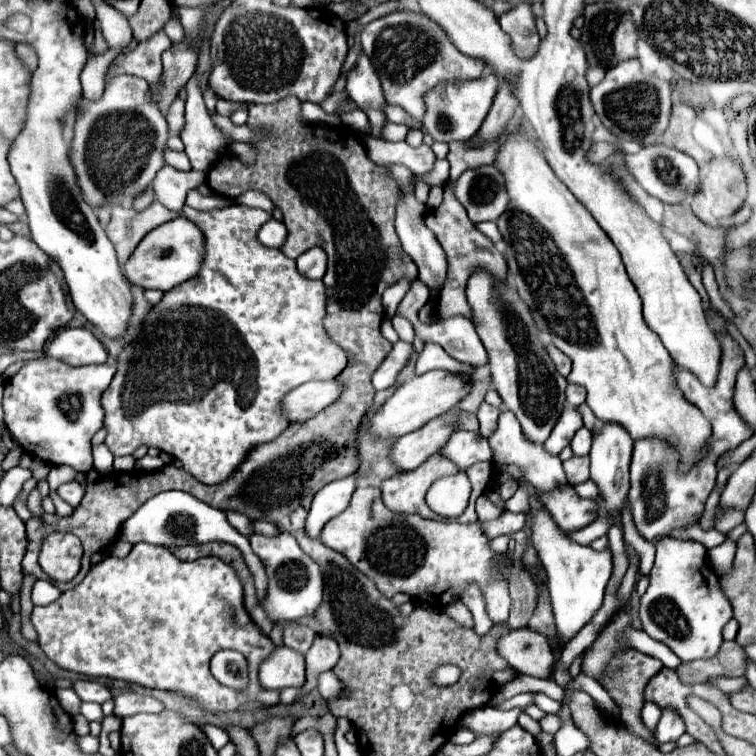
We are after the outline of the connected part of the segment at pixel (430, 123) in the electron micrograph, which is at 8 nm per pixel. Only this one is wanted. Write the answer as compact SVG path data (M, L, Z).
M489 74L485 78L473 78L463 82L441 82L433 90L425 94L425 106L427 112L423 116L425 130L437 140L437 142L453 142L453 140L471 140L477 130L483 124L483 118L487 116L493 96L497 92L499 78L497 74Z

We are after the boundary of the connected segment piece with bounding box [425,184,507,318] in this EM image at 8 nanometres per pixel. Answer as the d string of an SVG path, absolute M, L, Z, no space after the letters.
M447 184L445 186L445 198L441 202L439 208L431 210L429 216L425 218L425 224L433 230L435 238L439 240L441 248L447 254L447 262L449 262L449 272L447 272L447 280L443 290L439 292L439 306L437 306L437 316L445 318L445 316L455 316L455 314L463 314L467 318L471 318L471 310L467 306L467 298L465 298L465 282L471 274L471 270L483 266L487 268L491 274L495 274L497 278L505 280L507 274L507 264L503 254L493 246L493 242L481 234L475 224L469 220L467 212L463 210L463 204L457 202L455 194L453 194L453 186Z

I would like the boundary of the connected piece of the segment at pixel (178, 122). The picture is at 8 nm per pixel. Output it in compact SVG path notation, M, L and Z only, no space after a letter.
M177 96L175 102L171 104L169 112L167 112L167 122L169 122L169 128L179 134L179 130L184 126L184 111L185 111L185 102Z

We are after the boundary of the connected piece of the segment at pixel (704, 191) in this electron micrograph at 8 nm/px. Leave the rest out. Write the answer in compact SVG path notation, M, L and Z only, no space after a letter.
M729 158L711 160L699 194L691 198L693 214L711 228L719 228L721 218L733 216L747 198L745 174Z

